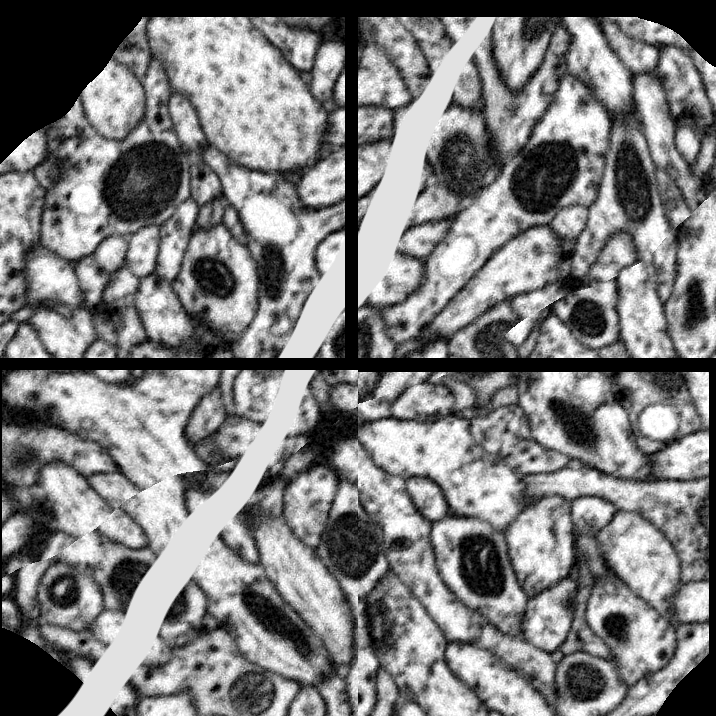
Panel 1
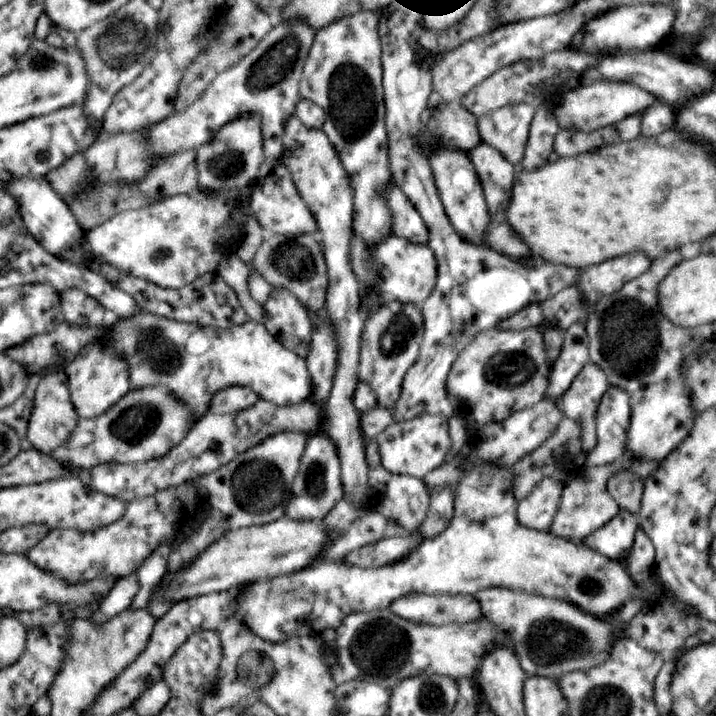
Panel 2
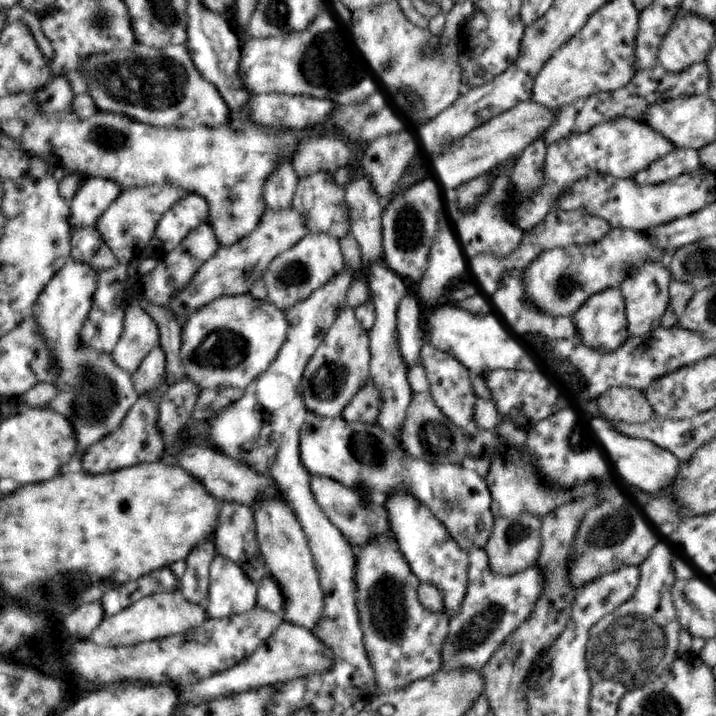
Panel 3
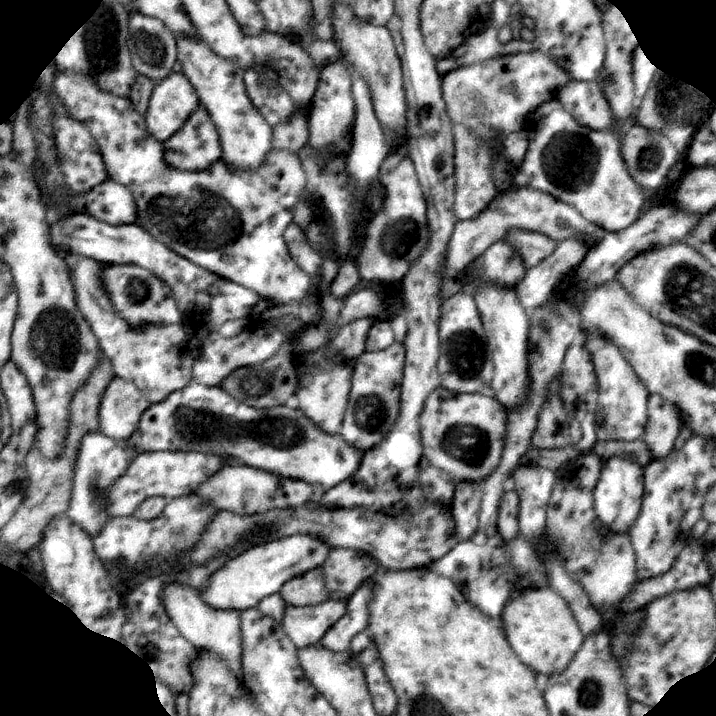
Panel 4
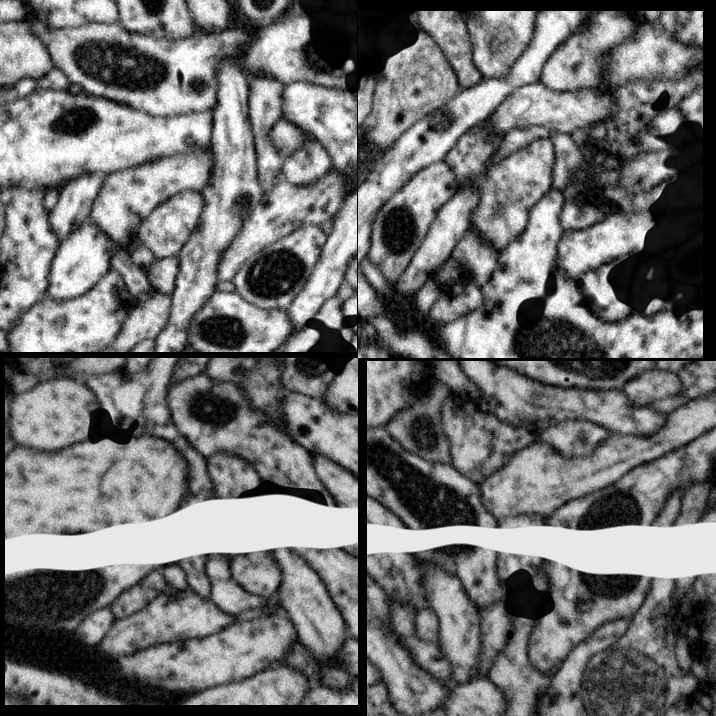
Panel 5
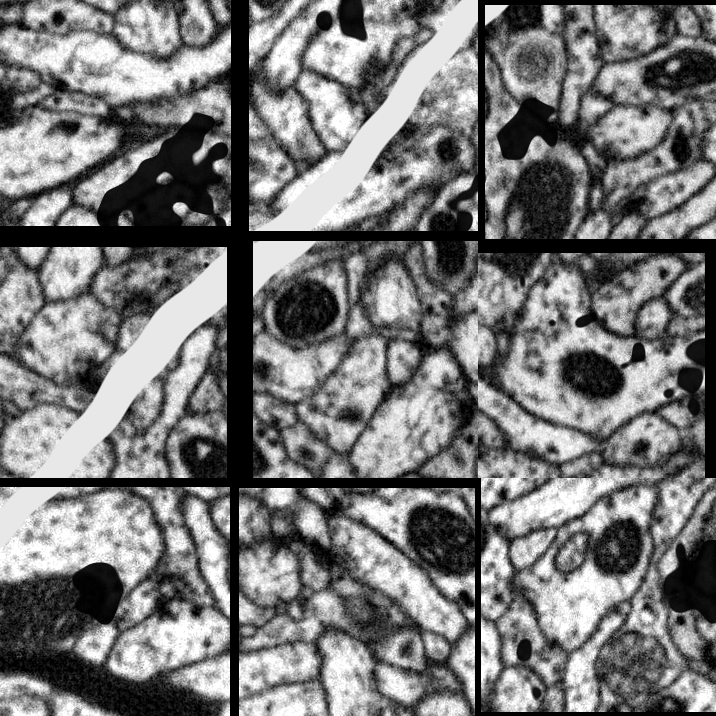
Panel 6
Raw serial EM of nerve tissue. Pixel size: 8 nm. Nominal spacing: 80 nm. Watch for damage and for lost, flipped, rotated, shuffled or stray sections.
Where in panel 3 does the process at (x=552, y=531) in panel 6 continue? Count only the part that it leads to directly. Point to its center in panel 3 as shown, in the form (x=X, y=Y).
(x=516, y=542)

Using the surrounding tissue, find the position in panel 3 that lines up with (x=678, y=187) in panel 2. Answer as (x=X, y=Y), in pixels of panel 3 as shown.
(x=54, y=549)

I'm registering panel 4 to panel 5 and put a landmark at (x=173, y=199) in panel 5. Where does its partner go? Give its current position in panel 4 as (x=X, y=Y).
(x=590, y=366)

